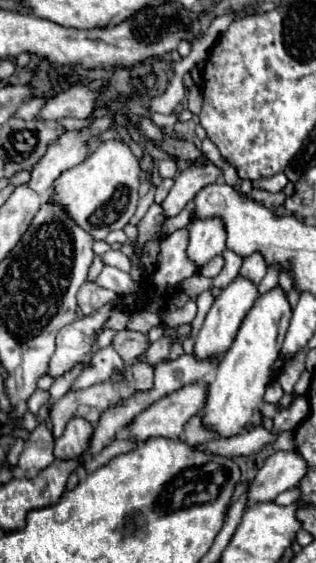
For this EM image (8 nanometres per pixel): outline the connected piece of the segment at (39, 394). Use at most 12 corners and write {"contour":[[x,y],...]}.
{"contour":[[37,389],[28,399],[29,411],[37,415],[48,403],[49,392]]}

